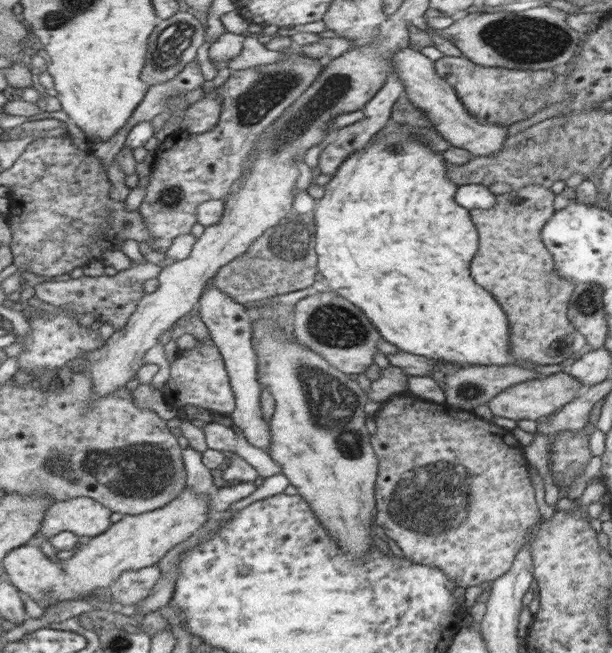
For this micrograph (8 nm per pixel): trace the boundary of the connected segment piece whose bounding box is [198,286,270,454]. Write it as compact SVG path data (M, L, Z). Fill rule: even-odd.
M214 286L209 287L200 298L199 317L207 326L211 340L224 356L227 371L235 394L235 409L229 417L234 425L244 433L250 444L270 454L270 426L262 418L260 406L260 384L257 380L258 362L252 347L252 315L244 305L234 302L228 294L220 292Z

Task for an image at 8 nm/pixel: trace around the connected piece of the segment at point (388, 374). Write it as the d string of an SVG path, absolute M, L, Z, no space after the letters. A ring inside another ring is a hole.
M381 362L379 378L372 381L367 400L384 403L392 396L408 389L408 374L400 367Z

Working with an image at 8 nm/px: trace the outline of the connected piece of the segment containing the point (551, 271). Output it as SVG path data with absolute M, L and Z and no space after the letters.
M540 184L524 186L513 193L496 195L496 205L489 210L475 209L472 212L472 220L480 234L480 248L470 264L470 274L484 290L492 294L492 286L496 286L496 300L500 302L502 310L508 316L510 324L510 354L516 360L530 360L538 365L555 365L564 362L567 358L581 354L586 337L568 320L568 302L574 290L574 284L566 278L560 278L556 274L556 266L552 256L548 254L548 248L544 246L540 238L540 230L548 220L555 214L553 208L555 194L551 188Z

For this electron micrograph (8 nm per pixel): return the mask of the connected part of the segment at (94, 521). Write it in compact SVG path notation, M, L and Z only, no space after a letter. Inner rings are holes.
M88 496L60 500L46 510L39 530L46 538L64 531L73 532L79 537L95 537L110 528L112 513L112 509Z

